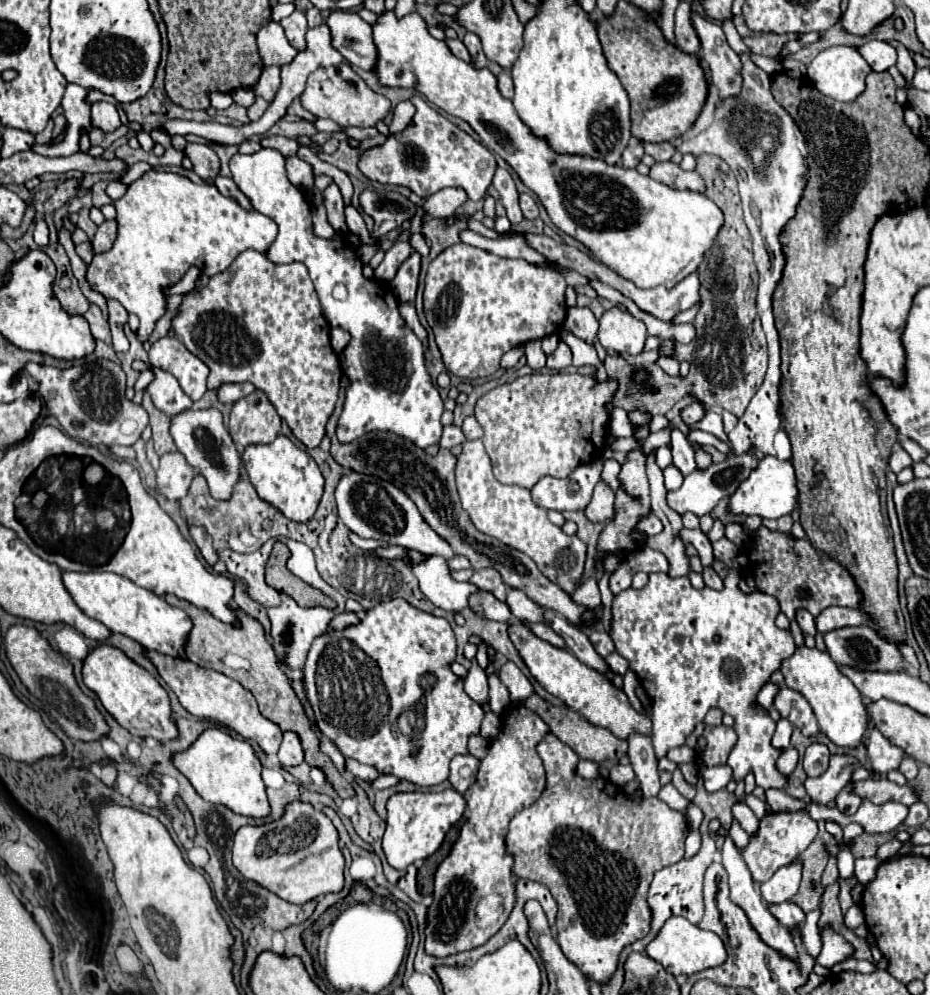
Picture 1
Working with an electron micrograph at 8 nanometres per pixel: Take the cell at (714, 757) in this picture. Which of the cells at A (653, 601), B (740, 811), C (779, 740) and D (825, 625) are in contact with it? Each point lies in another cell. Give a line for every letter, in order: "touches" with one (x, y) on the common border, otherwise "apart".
A: touches (734, 744)
B: apart
C: apart
D: apart

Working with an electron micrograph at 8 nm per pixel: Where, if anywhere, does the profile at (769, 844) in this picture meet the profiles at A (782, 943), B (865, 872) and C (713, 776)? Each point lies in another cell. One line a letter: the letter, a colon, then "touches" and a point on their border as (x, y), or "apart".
A: touches (748, 869)
B: apart
C: apart

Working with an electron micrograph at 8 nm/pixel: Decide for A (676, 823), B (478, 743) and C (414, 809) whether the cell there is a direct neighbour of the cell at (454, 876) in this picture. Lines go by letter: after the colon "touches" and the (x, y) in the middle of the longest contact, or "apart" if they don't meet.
A: touches (528, 806)
B: touches (487, 750)
C: touches (465, 802)

